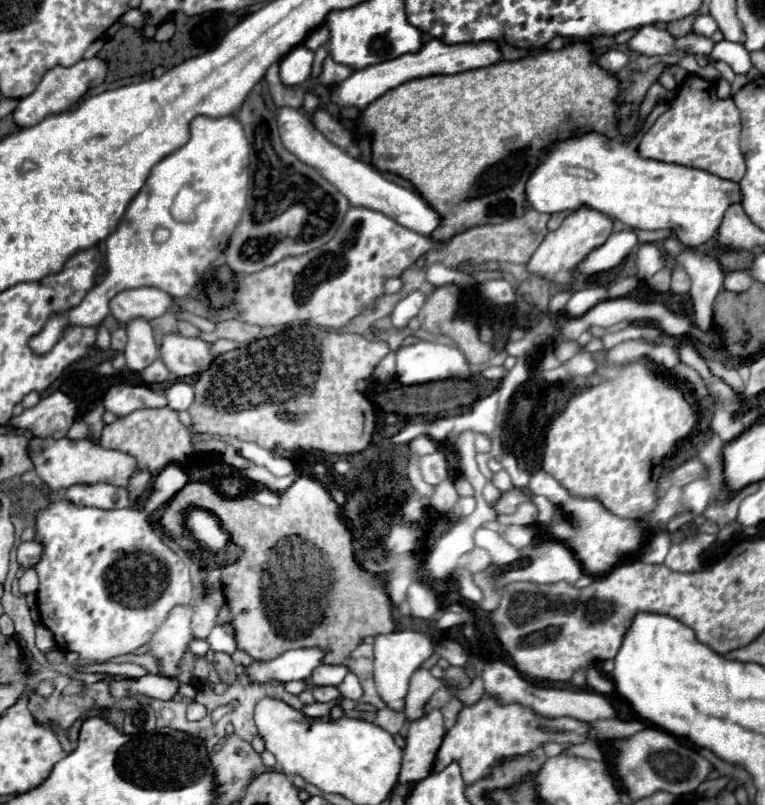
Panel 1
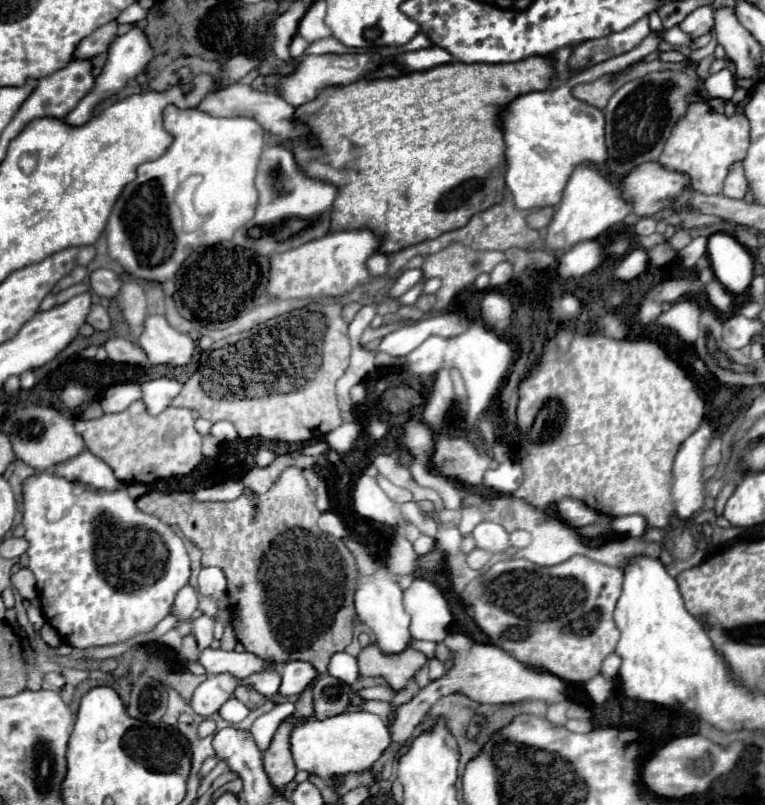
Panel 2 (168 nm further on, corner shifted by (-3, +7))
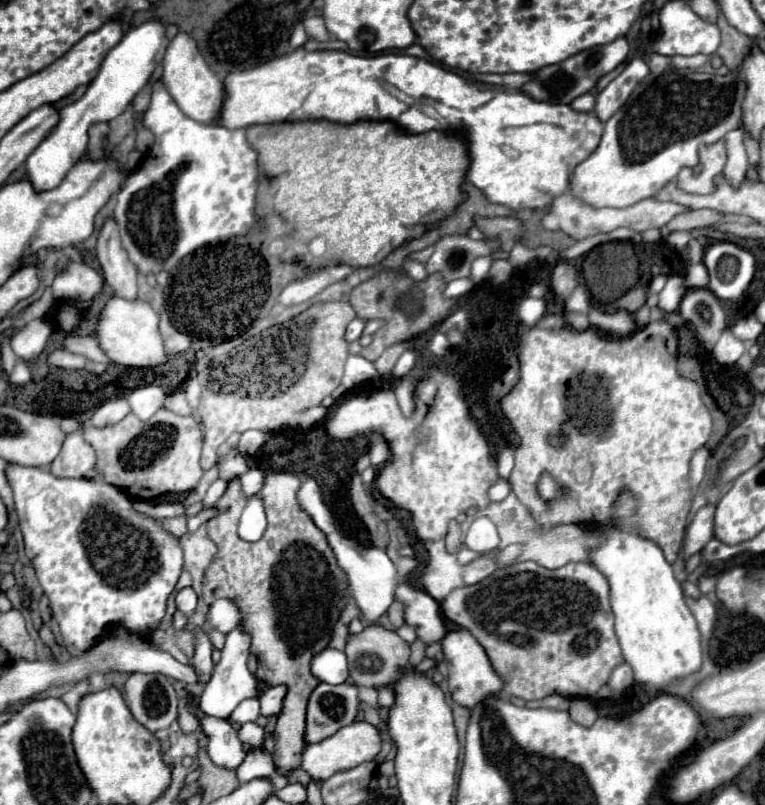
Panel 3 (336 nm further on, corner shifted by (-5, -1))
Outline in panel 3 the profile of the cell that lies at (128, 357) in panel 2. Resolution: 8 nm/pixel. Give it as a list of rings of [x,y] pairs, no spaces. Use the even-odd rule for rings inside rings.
[[[68,334],[62,342],[62,348],[74,354],[82,354],[92,362],[104,362],[110,364],[110,360],[104,356],[104,352],[100,352],[100,348],[96,348],[96,340],[92,340],[92,336],[76,336],[76,334]]]

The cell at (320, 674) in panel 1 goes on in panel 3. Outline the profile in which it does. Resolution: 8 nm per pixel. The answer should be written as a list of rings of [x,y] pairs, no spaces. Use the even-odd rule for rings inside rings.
[[[268,688],[260,696],[260,714],[262,716],[274,716],[274,714],[278,714],[282,700],[284,700],[284,688]]]

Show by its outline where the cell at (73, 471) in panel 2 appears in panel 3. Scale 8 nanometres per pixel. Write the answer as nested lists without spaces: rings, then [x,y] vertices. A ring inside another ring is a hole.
[[[82,430],[66,436],[60,454],[50,464],[50,472],[60,478],[96,478],[96,452],[82,438]]]

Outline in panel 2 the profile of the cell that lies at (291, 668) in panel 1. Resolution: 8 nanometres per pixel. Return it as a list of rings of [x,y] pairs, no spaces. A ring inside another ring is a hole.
[[[212,648],[202,650],[200,664],[206,668],[208,674],[228,672],[236,678],[250,678],[252,674],[258,672],[278,672],[284,666],[284,662],[260,658],[252,652],[234,652],[234,650],[226,652],[226,650],[212,650]]]

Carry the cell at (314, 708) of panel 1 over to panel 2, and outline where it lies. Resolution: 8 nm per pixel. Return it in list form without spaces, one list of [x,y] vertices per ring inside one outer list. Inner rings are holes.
[[[287,701],[277,705],[274,710],[268,712],[268,714],[264,714],[264,716],[260,716],[260,718],[254,722],[254,726],[252,726],[250,732],[252,732],[252,736],[254,736],[256,746],[258,746],[262,752],[268,750],[268,746],[270,746],[270,742],[272,742],[272,738],[274,738],[274,732],[276,732],[276,728],[278,728],[278,724],[280,724],[284,718],[288,718],[294,710],[295,704]]]

